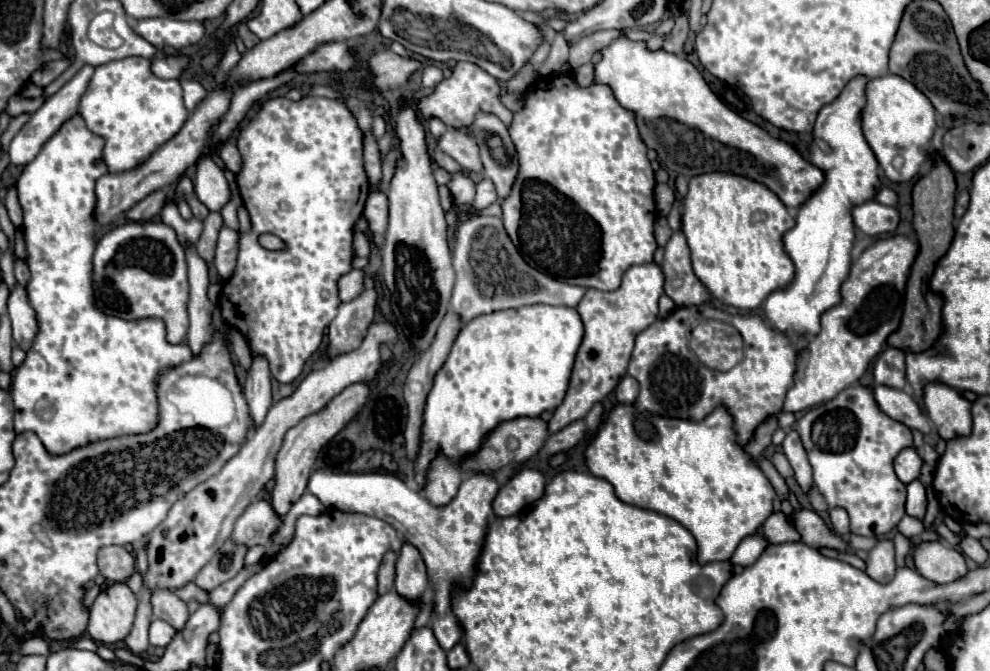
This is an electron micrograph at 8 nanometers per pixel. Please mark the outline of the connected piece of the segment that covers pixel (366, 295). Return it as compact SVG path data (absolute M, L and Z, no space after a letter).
M366 277L366 289L360 297L350 303L342 303L338 307L338 317L328 327L328 357L334 353L346 353L346 349L354 349L358 341L366 335L368 325L374 321L376 311L376 289L374 281Z

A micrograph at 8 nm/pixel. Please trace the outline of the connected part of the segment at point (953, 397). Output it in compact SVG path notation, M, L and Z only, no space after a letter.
M928 383L924 387L922 403L944 441L966 437L972 433L970 401L952 387L942 383Z

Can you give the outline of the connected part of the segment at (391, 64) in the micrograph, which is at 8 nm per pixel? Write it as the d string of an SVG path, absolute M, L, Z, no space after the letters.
M378 51L370 57L370 71L374 73L374 87L380 91L400 87L408 81L408 77L420 67L418 61L410 57L400 57L396 53L388 51Z

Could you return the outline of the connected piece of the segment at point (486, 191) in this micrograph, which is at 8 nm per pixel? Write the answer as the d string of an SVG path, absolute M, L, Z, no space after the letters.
M482 179L482 181L476 185L476 197L474 197L474 201L472 201L472 207L474 207L476 211L482 211L482 209L486 209L488 205L492 205L494 201L498 201L494 183Z

